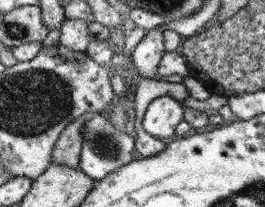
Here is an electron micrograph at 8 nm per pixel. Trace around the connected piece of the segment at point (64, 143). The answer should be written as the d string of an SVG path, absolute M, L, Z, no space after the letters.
M87 113L77 117L61 132L59 139L53 146L53 156L51 156L51 163L55 165L69 165L73 169L77 169L81 153L81 142L83 142L83 135L81 135L81 128L85 124L85 120L91 114Z

